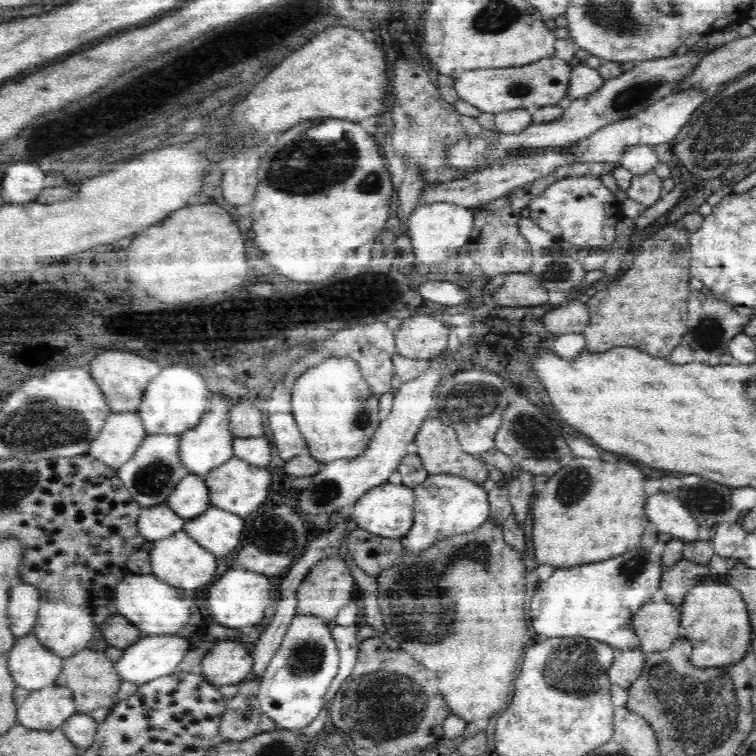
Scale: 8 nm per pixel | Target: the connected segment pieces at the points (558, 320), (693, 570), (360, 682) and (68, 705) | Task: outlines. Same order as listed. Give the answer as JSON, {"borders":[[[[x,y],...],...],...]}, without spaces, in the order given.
{"borders":[[[[572,300],[566,306],[549,311],[541,320],[545,328],[556,336],[568,333],[583,334],[590,323],[590,318],[588,308],[582,302]]],[[[683,558],[669,572],[663,574],[660,588],[666,592],[666,601],[681,605],[687,593],[698,585],[702,576],[708,574],[708,565],[701,566]]],[[[379,637],[368,638],[359,644],[352,674],[335,694],[329,718],[346,736],[362,734],[378,742],[404,734],[444,734],[442,723],[451,711],[440,694],[439,680],[412,655],[390,650]]],[[[54,684],[31,691],[17,707],[17,723],[30,730],[52,731],[74,714],[77,712],[72,690]]]]}

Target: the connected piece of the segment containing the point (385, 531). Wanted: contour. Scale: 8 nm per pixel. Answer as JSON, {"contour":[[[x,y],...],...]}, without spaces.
{"contour":[[[389,482],[379,484],[364,493],[350,507],[352,519],[364,530],[384,538],[402,538],[411,529],[415,515],[413,488]]]}

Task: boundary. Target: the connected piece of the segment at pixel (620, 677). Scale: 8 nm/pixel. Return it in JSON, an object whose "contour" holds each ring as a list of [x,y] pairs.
{"contour":[[[640,648],[622,650],[620,656],[613,660],[612,666],[608,669],[611,684],[628,690],[642,674],[644,664],[646,664],[646,655]]]}

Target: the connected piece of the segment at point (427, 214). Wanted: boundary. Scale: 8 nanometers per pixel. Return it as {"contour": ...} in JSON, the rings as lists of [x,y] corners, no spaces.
{"contour":[[[450,202],[420,204],[407,218],[404,231],[414,246],[416,260],[422,264],[440,264],[457,256],[471,240],[475,230],[475,216],[472,210]]]}

